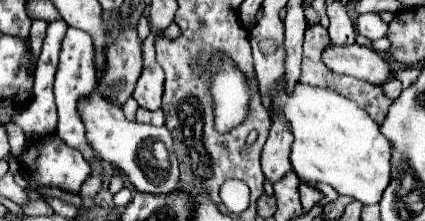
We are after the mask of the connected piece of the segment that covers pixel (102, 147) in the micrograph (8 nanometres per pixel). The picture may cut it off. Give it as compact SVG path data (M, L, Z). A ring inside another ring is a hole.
M98 90L88 94L86 98L80 98L78 102L78 114L86 126L86 138L90 146L110 164L116 164L122 174L128 176L132 186L140 192L150 192L150 194L162 194L162 192L172 192L178 190L178 160L174 154L172 146L172 136L166 126L152 126L152 124L138 124L138 122L128 122L122 114L120 106L114 106L108 98L100 96ZM152 142L162 142L168 150L170 156L170 168L156 168L154 166L154 156L150 152Z

